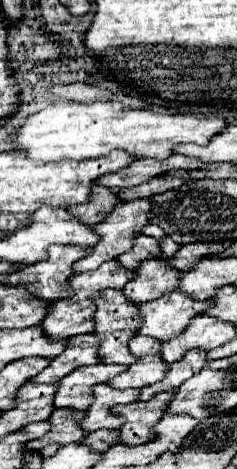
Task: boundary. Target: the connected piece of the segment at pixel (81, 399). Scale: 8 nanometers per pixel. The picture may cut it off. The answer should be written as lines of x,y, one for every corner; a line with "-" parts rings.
104,363
74,369
70,375
60,379
58,391
54,395
54,405
86,411
92,405
92,385
106,383
124,369
126,369
124,365
104,365

